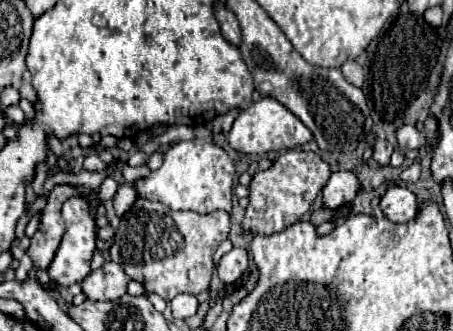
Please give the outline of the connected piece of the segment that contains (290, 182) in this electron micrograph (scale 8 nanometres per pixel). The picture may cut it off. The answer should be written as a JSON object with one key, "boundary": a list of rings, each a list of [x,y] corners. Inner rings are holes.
{"boundary":[[[300,149],[286,151],[274,161],[268,171],[260,171],[258,175],[254,175],[250,183],[250,205],[246,209],[244,229],[250,229],[258,235],[270,235],[294,225],[308,211],[310,203],[322,191],[328,177],[330,167],[316,153],[306,153]]]}

